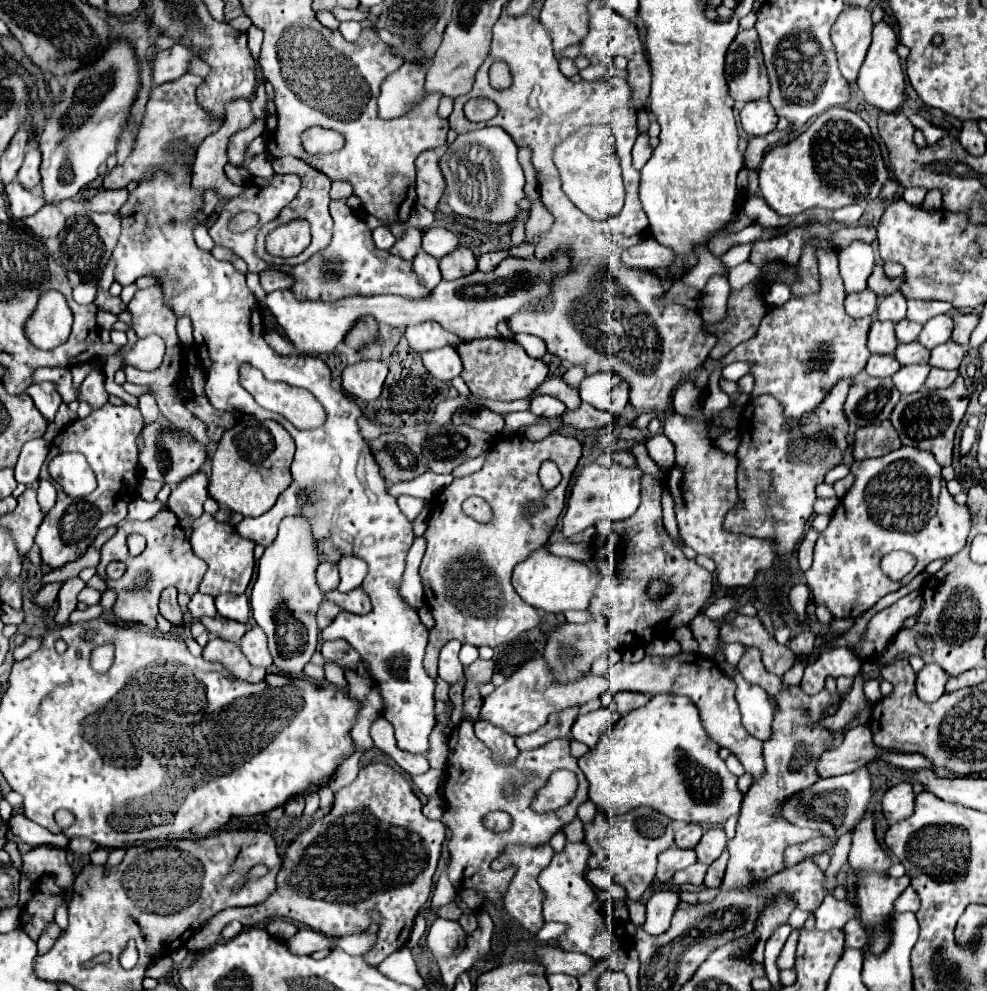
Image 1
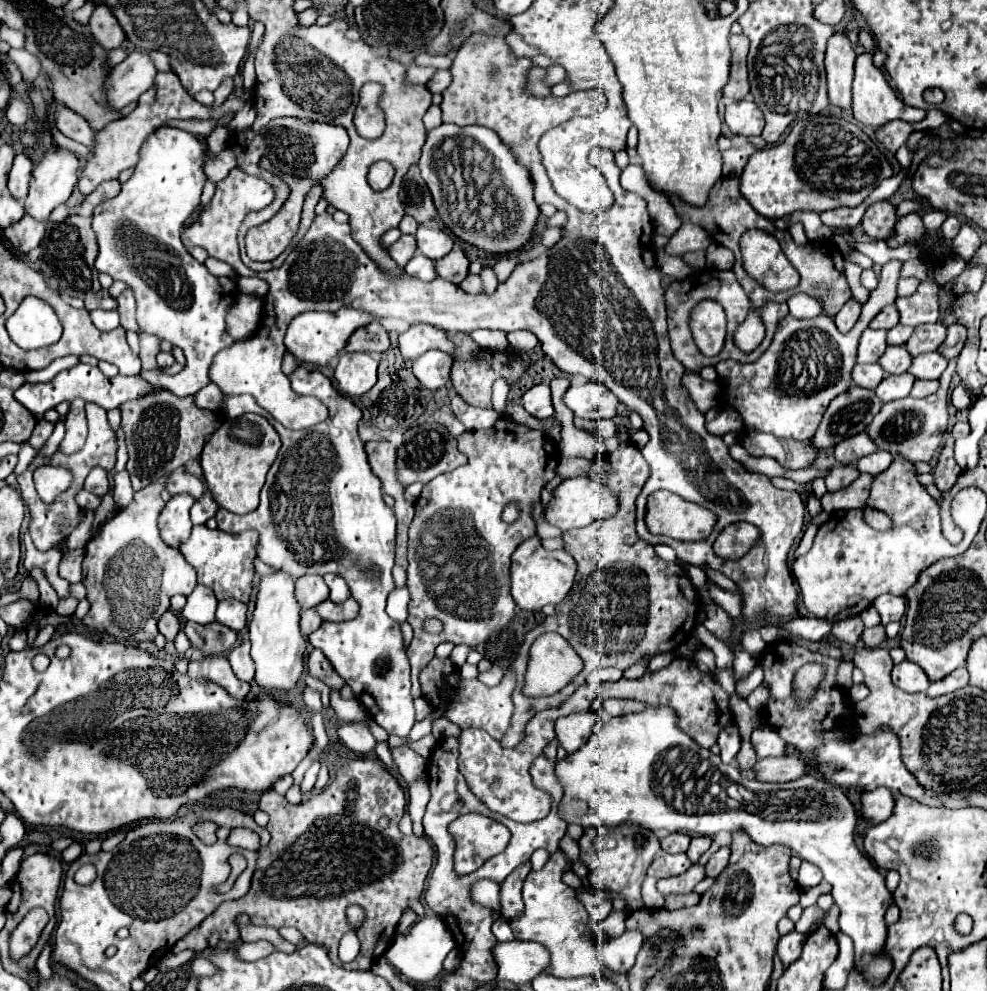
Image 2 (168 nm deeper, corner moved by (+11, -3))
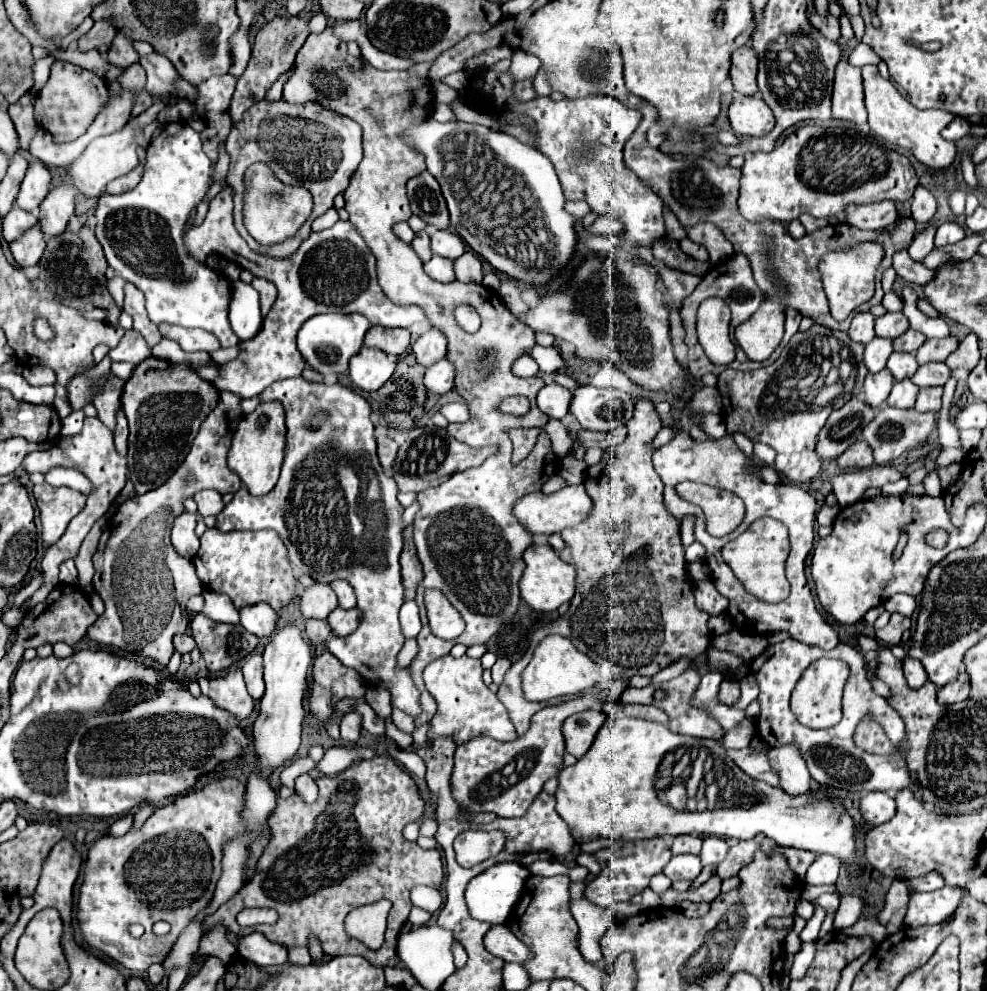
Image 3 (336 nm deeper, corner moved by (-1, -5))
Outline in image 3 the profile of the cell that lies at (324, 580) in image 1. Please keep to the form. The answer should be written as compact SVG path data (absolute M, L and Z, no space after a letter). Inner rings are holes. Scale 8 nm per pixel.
M315 583L305 589L299 605L305 619L325 619L337 607L337 595L327 583Z

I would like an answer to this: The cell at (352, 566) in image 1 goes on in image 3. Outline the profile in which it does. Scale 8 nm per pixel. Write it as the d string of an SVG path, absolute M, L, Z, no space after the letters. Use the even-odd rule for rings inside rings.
M333 581L331 583L331 589L335 591L335 595L339 597L339 607L343 607L343 609L353 609L355 607L355 591L353 591L353 587L347 583L347 581Z

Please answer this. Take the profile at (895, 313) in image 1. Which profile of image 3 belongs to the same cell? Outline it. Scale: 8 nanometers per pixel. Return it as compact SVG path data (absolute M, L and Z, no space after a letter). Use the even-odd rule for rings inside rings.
M901 311L885 313L883 317L879 317L875 321L877 337L885 337L885 339L897 339L907 329L909 329L909 321L907 321L907 317Z

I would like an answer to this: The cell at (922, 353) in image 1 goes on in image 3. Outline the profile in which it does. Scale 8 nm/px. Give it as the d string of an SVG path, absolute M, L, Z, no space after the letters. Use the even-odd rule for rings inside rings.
M891 353L889 361L887 361L887 369L891 371L891 375L895 377L895 381L903 381L913 377L913 373L917 371L917 361L915 355L905 355L905 353Z

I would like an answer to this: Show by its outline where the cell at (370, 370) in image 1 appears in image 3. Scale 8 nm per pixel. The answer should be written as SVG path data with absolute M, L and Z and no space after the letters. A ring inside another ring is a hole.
M361 347L349 361L349 377L363 391L377 391L395 371L395 361L381 349Z

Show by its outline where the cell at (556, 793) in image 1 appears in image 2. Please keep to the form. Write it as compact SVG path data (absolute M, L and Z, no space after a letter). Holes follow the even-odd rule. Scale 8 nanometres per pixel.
M605 667L605 669L597 669L587 677L587 683L583 687L579 687L559 709L551 709L551 711L541 711L537 713L531 723L527 723L527 735L521 741L521 745L517 745L517 749L503 749L499 745L499 741L495 741L491 735L487 735L487 731L483 729L465 729L459 735L461 741L461 773L465 775L471 791L489 807L495 809L497 813L505 813L509 819L513 821L521 821L521 823L531 823L537 821L541 817L547 817L551 811L551 795L547 795L543 789L533 785L533 779L529 775L529 765L533 763L533 759L537 755L543 753L543 747L555 737L553 725L559 717L563 715L571 715L571 713L581 713L587 711L593 703L593 699L597 697L597 691L601 687L601 683L605 681L617 681L623 677L623 671L615 669L615 667Z

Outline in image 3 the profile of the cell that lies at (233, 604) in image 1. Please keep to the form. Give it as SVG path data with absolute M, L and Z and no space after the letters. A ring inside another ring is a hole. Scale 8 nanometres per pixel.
M265 603L249 605L249 607L241 609L239 613L241 613L241 625L243 625L249 633L257 635L259 639L273 635L275 627L277 627L277 621L279 621L277 611L273 611L273 609L271 609L269 605L265 605Z

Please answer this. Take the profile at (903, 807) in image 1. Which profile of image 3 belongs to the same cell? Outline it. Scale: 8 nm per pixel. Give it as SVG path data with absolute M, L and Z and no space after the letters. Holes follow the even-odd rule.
M865 793L859 801L859 811L869 825L881 825L895 813L895 799L889 793Z

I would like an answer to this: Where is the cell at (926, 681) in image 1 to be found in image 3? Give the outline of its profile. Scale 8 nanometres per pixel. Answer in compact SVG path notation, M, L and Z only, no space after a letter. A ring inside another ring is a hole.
M905 657L903 659L903 671L905 671L905 679L907 679L911 689L919 689L927 681L927 677L923 673L925 671L923 665L913 657Z

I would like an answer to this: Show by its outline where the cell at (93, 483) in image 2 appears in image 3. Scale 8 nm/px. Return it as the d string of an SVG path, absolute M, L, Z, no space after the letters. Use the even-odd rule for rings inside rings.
M85 417L85 425L81 429L81 433L73 435L73 437L63 437L57 445L49 447L47 451L37 451L37 453L31 453L29 457L25 457L23 461L23 469L27 473L47 473L55 467L71 467L71 469L77 469L81 471L93 485L93 491L87 499L87 505L83 507L83 511L79 515L75 515L67 527L67 531L63 533L63 537L53 543L51 547L47 547L47 553L41 561L41 567L43 567L43 573L45 573L45 581L43 585L39 587L39 591L27 601L23 603L23 611L29 611L35 603L41 603L47 599L47 595L51 593L51 589L55 589L59 585L59 565L65 561L65 559L71 559L77 555L77 549L81 547L81 541L85 539L85 535L91 531L93 523L105 515L105 511L111 507L111 503L115 501L115 497L121 493L121 489L125 487L125 473L127 473L127 461L125 457L121 457L117 451L115 451L115 445L113 445L113 433L97 419L97 417Z

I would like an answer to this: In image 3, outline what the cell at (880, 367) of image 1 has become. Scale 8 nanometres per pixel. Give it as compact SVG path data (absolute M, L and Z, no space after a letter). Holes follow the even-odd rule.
M883 369L879 373L869 373L863 385L865 403L873 409L881 407L881 403L889 397L891 387L893 387L893 375L889 373L889 369Z

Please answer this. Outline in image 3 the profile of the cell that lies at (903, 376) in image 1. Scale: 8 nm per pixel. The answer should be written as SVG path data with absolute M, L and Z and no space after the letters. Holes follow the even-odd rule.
M909 379L897 381L891 389L891 395L887 397L887 405L897 407L897 409L911 409L915 405L917 391L919 391L919 387L913 385Z

